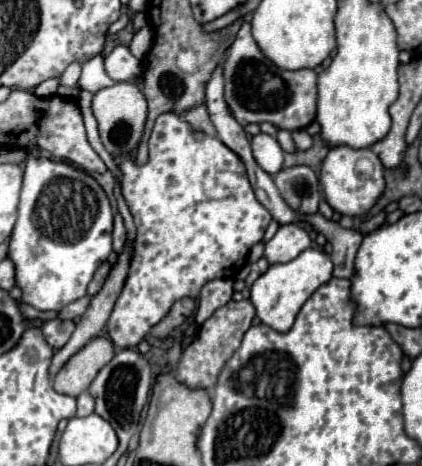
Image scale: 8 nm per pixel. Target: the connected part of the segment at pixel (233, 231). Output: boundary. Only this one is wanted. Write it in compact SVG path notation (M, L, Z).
M162 113L156 119L152 131L154 135L150 139L150 161L146 165L138 165L130 153L114 157L120 171L120 191L138 229L134 245L136 257L130 263L126 285L108 319L108 335L118 347L136 347L150 327L166 317L174 301L182 297L196 299L208 281L232 277L240 259L248 255L254 243L262 241L264 231L272 221L270 213L256 199L240 157L232 153L220 139L202 131L188 133L190 137L186 137L182 143L180 121L180 115L176 113Z

